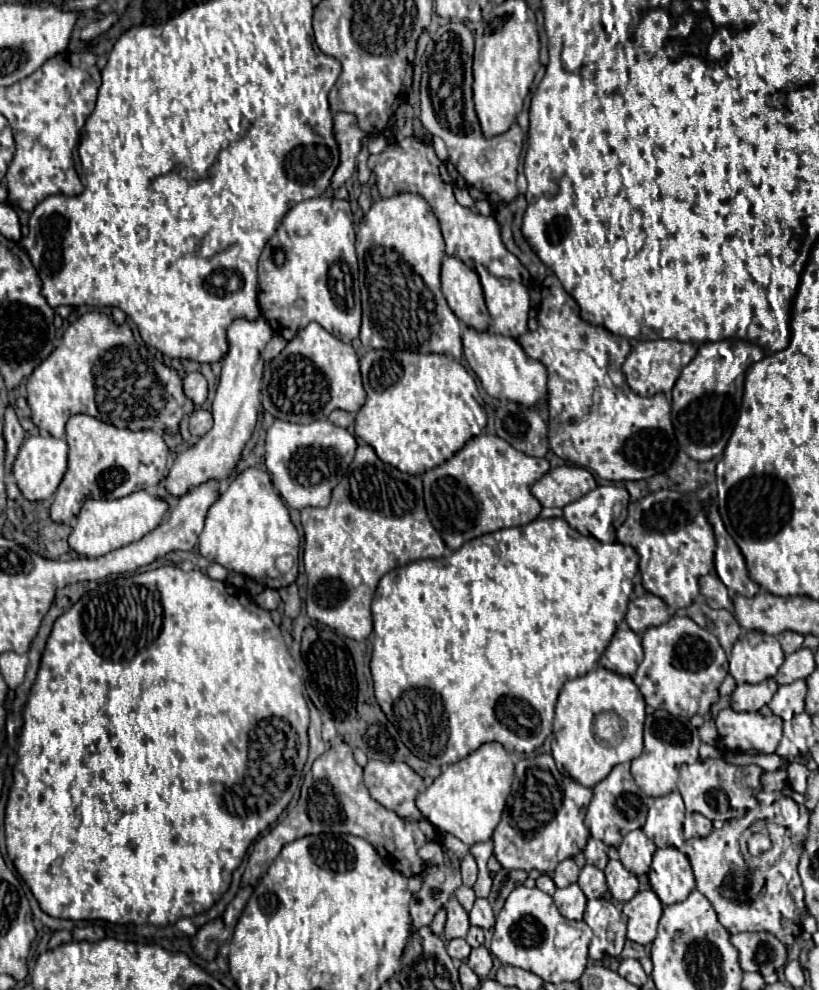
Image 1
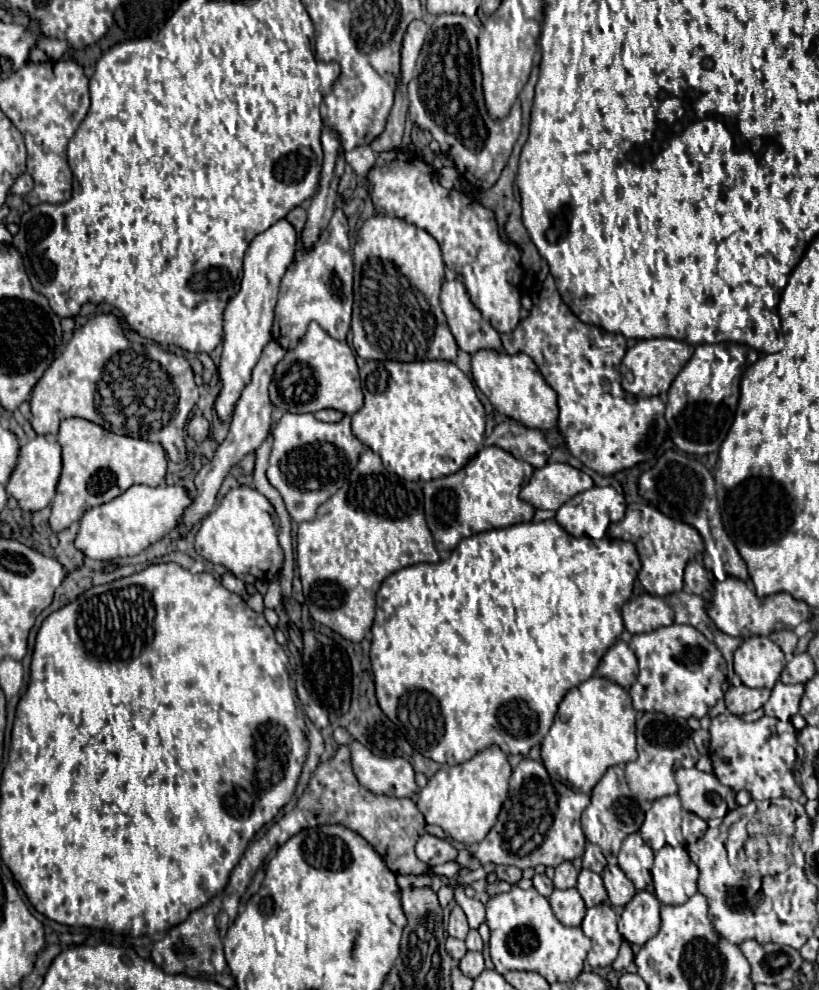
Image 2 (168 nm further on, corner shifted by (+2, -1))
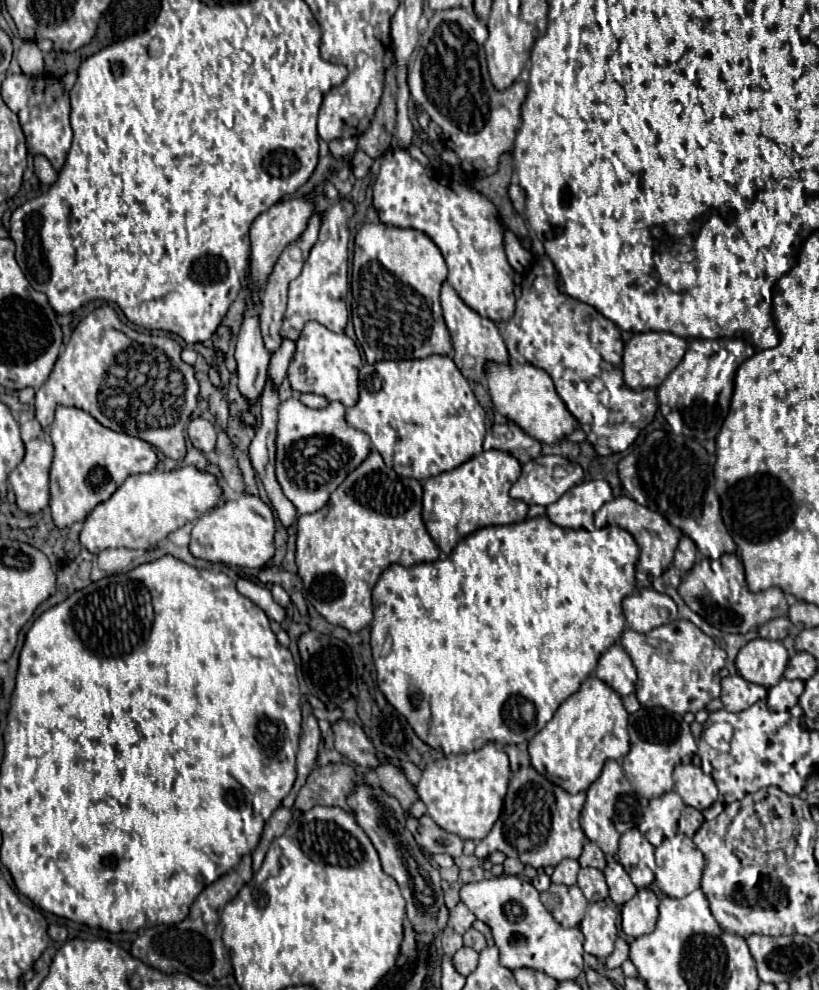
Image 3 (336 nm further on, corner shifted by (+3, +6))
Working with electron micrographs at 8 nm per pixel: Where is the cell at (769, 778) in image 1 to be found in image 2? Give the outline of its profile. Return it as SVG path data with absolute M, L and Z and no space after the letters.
M720 714L710 724L710 758L714 774L732 790L748 790L754 800L772 800L786 796L798 800L802 790L794 780L792 766L796 760L796 730L790 722L762 716L756 722L742 722L734 714Z

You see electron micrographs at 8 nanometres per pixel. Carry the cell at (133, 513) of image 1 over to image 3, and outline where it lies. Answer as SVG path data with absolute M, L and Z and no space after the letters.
M195 465L173 471L131 475L111 495L109 501L97 505L85 519L81 531L81 545L89 553L101 553L109 547L155 549L157 543L163 541L169 533L215 509L221 497L223 489L219 485L219 479L213 473L197 469Z

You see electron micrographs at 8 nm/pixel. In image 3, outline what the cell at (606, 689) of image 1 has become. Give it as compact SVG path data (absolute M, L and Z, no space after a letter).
M595 675L587 677L581 689L565 699L551 721L529 741L531 767L547 779L561 779L553 783L567 793L587 791L607 759L619 761L629 753L627 717L621 697Z

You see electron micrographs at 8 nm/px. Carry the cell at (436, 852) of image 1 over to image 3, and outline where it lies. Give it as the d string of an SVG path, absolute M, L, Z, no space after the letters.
M423 815L419 819L419 829L415 835L415 841L421 849L429 853L449 853L451 857L459 857L463 853L463 839L443 831L429 815Z

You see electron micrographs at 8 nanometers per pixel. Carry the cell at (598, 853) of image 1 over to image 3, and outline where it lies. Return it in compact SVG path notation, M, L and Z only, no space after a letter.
M589 841L589 843L583 847L583 853L581 853L581 857L579 857L579 865L581 865L581 867L603 869L603 867L605 867L605 855L603 855L603 851L599 849L599 845L595 845L595 843Z

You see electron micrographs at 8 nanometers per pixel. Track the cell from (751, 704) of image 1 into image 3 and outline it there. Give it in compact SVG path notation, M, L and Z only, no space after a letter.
M729 675L721 681L721 701L727 711L743 711L765 695L765 687L749 683L741 675Z

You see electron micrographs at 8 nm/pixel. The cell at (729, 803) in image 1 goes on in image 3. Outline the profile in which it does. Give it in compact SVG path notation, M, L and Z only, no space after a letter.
M679 765L673 771L675 791L685 801L685 805L695 807L699 811L711 807L717 799L717 787L711 775L705 775L695 765Z

